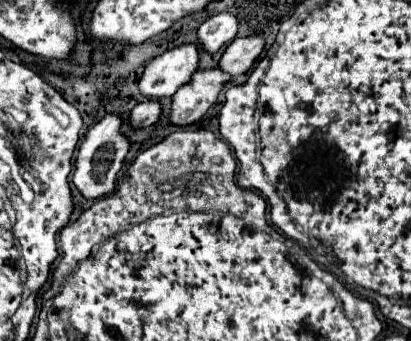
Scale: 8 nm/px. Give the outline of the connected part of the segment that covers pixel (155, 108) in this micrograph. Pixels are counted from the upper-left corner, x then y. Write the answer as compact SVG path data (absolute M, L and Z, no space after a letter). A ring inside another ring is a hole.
M145 101L133 107L129 115L129 127L131 129L147 129L151 127L161 115L161 105L157 101Z

